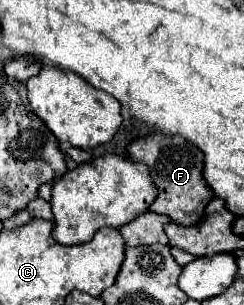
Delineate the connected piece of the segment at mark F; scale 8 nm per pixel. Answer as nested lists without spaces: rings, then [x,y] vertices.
[[[148,134],[128,144],[128,156],[134,162],[142,162],[150,170],[150,178],[158,188],[156,200],[150,204],[150,212],[166,214],[176,224],[190,226],[200,220],[204,208],[214,198],[212,190],[202,178],[202,152],[186,142],[182,136],[164,136],[164,134]]]

